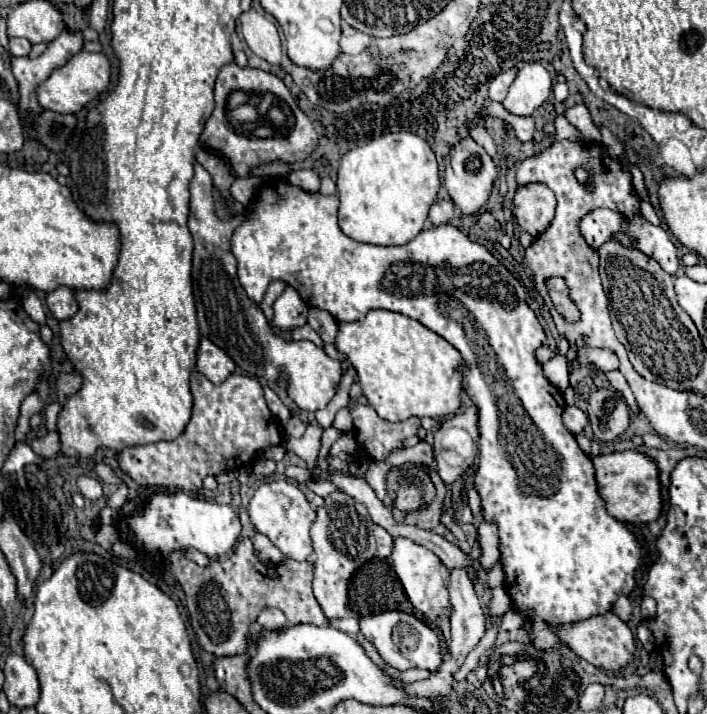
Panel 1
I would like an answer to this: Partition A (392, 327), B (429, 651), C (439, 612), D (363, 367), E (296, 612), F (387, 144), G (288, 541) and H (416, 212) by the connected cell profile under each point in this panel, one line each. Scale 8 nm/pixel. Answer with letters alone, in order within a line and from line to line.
A D
B
C
E
F H
G

